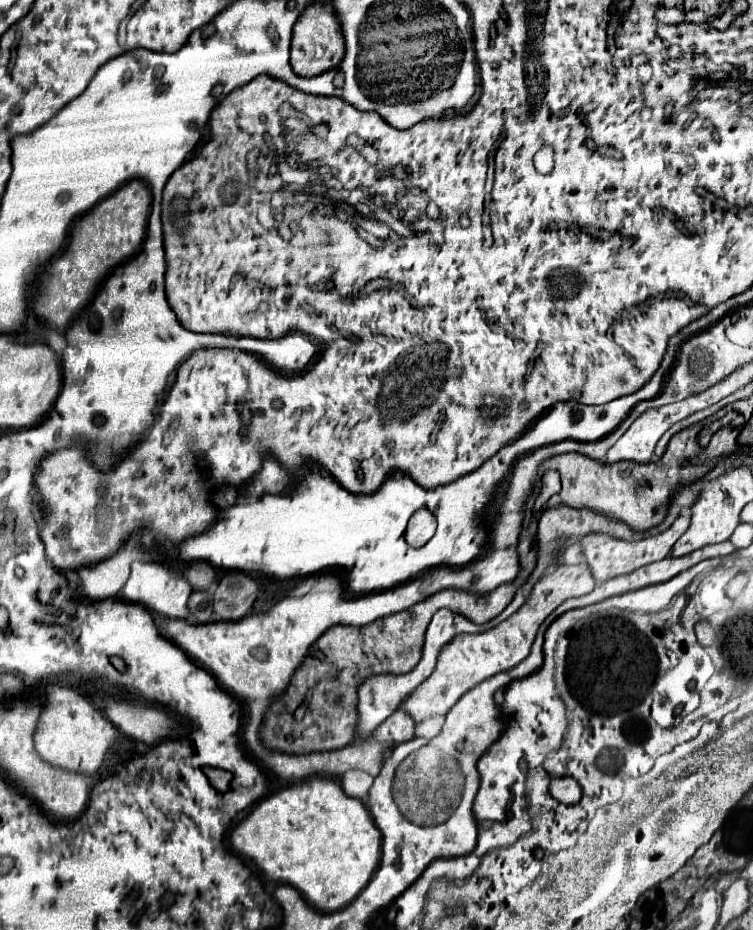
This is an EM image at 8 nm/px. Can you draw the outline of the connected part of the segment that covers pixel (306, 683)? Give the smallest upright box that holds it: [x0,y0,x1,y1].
[261,602,429,754]

